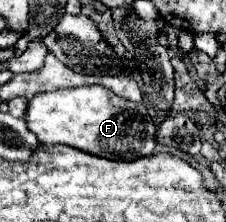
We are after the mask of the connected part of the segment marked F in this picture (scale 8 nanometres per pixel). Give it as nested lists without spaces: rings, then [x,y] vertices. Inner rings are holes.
[[[81,86],[71,90],[67,88],[67,90],[43,92],[35,96],[27,108],[27,128],[37,136],[41,144],[69,144],[83,152],[109,158],[109,160],[137,160],[143,156],[151,156],[157,146],[155,142],[157,128],[153,126],[153,118],[149,116],[149,110],[145,108],[145,104],[123,100],[103,86]]]

